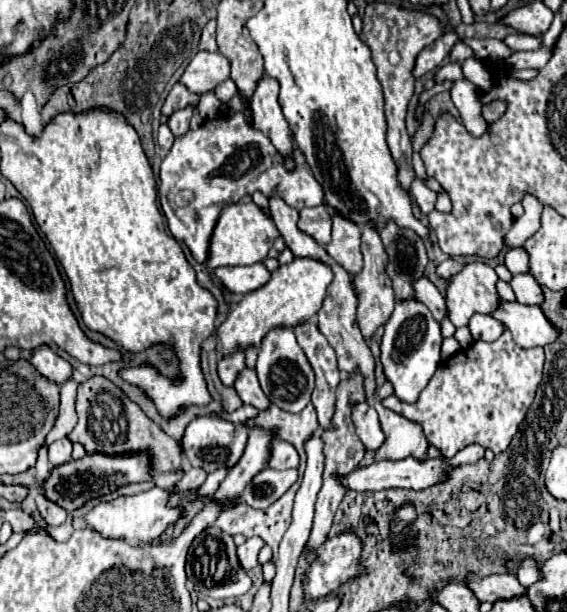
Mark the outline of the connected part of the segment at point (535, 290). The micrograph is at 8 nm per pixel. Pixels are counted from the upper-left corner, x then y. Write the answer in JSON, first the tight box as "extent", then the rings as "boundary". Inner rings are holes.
{"extent":[510,273,544,305],"boundary":[[[528,273],[526,275],[514,275],[510,285],[512,285],[514,293],[516,293],[518,303],[522,303],[522,305],[540,305],[544,301],[542,287]]]}

